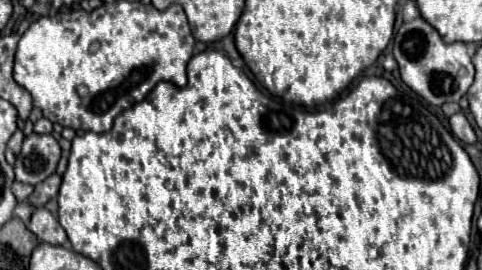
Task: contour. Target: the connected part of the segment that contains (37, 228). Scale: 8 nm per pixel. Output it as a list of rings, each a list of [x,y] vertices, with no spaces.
[[[37,208],[33,212],[29,230],[37,236],[39,242],[47,242],[47,244],[65,244],[67,242],[67,234],[65,234],[63,226],[47,208]]]

